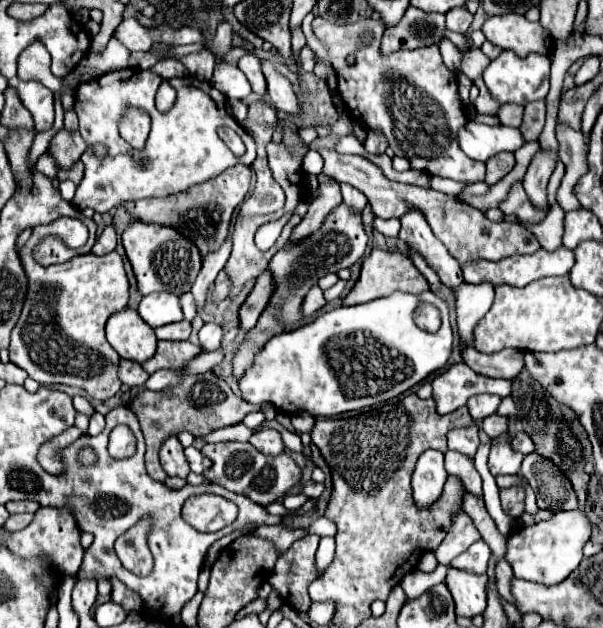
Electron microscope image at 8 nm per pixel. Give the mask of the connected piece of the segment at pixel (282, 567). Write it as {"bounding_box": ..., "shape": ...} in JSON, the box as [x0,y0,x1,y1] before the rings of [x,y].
{"bounding_box":[268,536,318,612],"shape":[[[304,536],[296,540],[276,562],[274,574],[268,578],[270,586],[292,604],[296,610],[308,612],[310,596],[308,586],[314,580],[314,554],[318,548],[318,536]]]}

